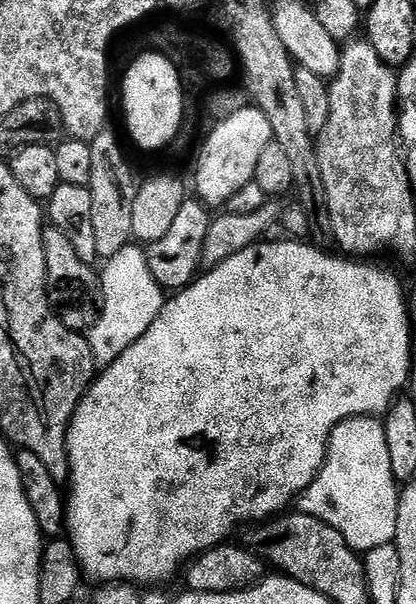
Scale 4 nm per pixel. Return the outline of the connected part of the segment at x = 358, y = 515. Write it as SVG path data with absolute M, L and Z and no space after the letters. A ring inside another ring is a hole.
M352 416L335 430L329 439L329 449L325 455L325 464L319 470L315 482L299 497L300 511L311 514L327 526L335 526L343 538L359 554L366 554L372 548L381 548L384 544L392 545L397 538L397 501L399 499L399 482L391 474L391 453L387 450L385 425L375 416Z

